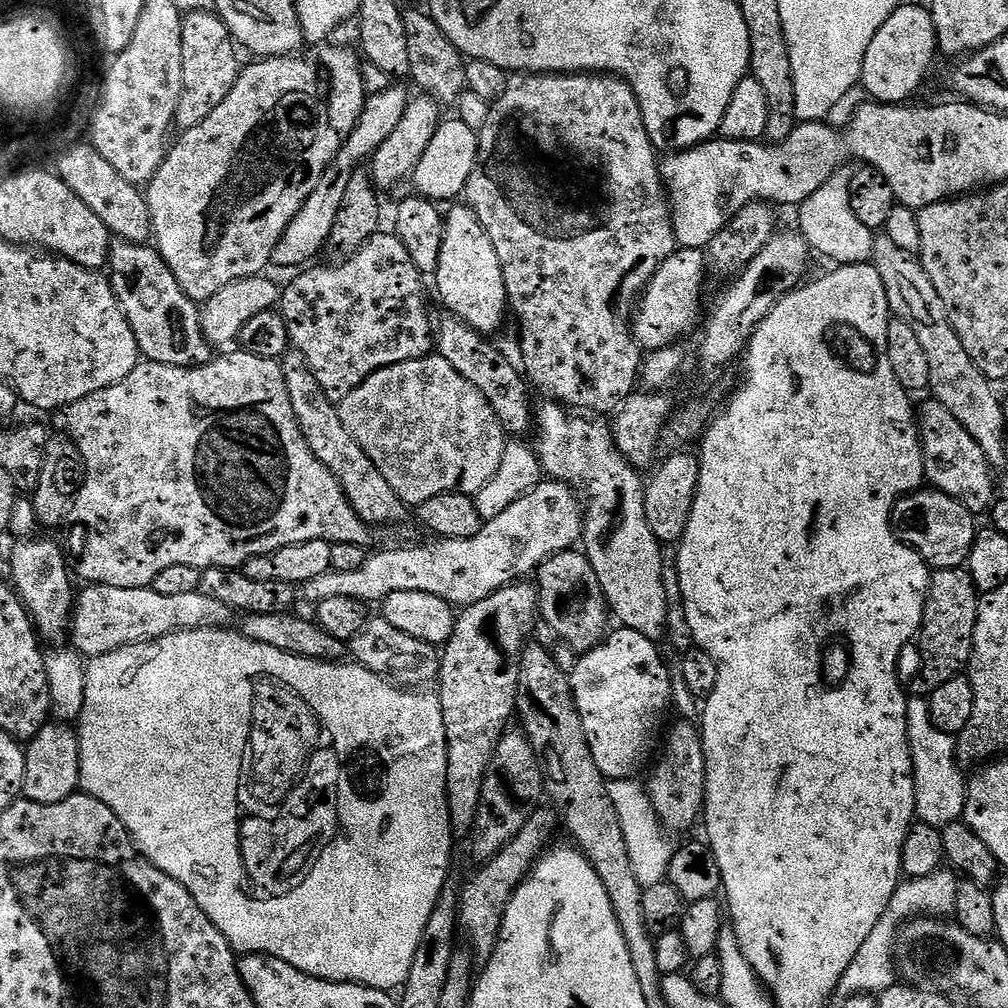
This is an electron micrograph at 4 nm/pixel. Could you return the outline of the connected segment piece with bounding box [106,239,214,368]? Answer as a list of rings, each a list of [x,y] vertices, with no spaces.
[[[117,239],[108,252],[106,268],[110,273],[114,294],[134,330],[134,338],[140,347],[140,355],[145,361],[153,360],[159,364],[179,368],[197,368],[200,364],[208,364],[212,361],[214,348],[204,337],[200,321],[201,309],[197,301],[190,299],[182,290],[182,286],[178,286],[178,278],[174,278],[170,266],[166,266],[166,262],[155,247],[148,244],[131,244]]]

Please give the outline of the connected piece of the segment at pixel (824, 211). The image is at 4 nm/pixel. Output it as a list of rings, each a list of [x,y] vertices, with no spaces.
[[[844,171],[835,172],[822,187],[810,194],[810,198],[801,202],[798,206],[798,231],[815,255],[817,252],[818,255],[833,260],[833,265],[867,264],[872,258],[876,236],[858,220],[850,206],[850,182],[853,173]]]

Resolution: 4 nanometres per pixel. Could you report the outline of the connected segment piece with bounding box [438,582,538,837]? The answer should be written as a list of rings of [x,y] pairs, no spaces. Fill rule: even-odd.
[[[517,582],[509,584],[507,588],[498,590],[493,596],[486,597],[482,602],[477,604],[469,604],[457,615],[456,625],[454,626],[454,634],[448,639],[448,643],[443,645],[442,655],[440,656],[440,670],[438,677],[438,695],[440,697],[440,705],[444,711],[444,725],[446,726],[446,742],[448,743],[448,765],[446,766],[446,794],[448,795],[448,809],[450,810],[450,822],[452,823],[452,831],[457,837],[467,837],[471,833],[474,826],[474,818],[478,818],[478,802],[482,798],[482,782],[486,770],[490,766],[490,758],[496,749],[496,743],[503,738],[505,732],[509,731],[508,724],[514,720],[516,712],[516,691],[520,685],[520,659],[526,647],[528,636],[528,623],[535,617],[538,612],[538,593],[531,583]]]

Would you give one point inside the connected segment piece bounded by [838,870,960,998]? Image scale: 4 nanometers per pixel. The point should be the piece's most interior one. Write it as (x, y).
(872, 972)

